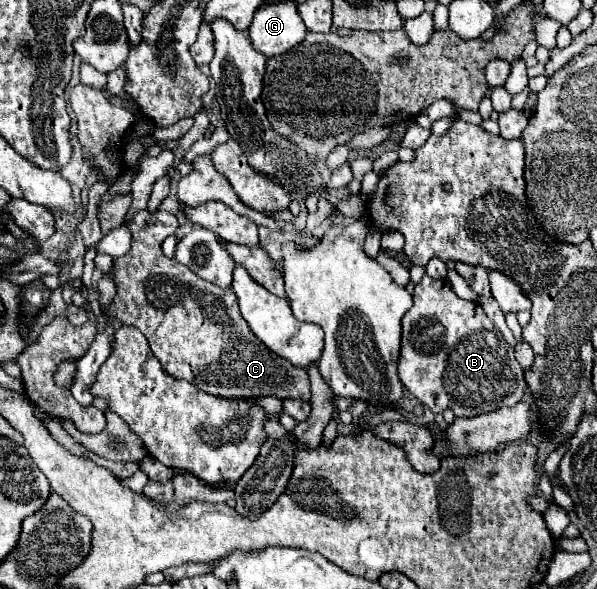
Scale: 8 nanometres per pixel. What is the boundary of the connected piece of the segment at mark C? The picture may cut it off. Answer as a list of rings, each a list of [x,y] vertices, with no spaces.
[[[138,210],[124,226],[132,232],[132,248],[128,254],[114,260],[110,270],[112,280],[116,280],[116,296],[112,306],[108,306],[108,316],[118,318],[126,326],[136,326],[146,336],[152,354],[162,364],[162,370],[174,378],[184,378],[196,384],[200,390],[220,396],[220,398],[256,398],[256,396],[276,396],[276,398],[296,398],[310,400],[310,382],[304,368],[288,364],[288,360],[270,352],[248,328],[246,320],[238,310],[238,298],[232,288],[218,288],[206,280],[194,276],[186,266],[178,264],[174,258],[162,254],[162,240],[178,230],[178,218],[166,210],[150,214]]]

